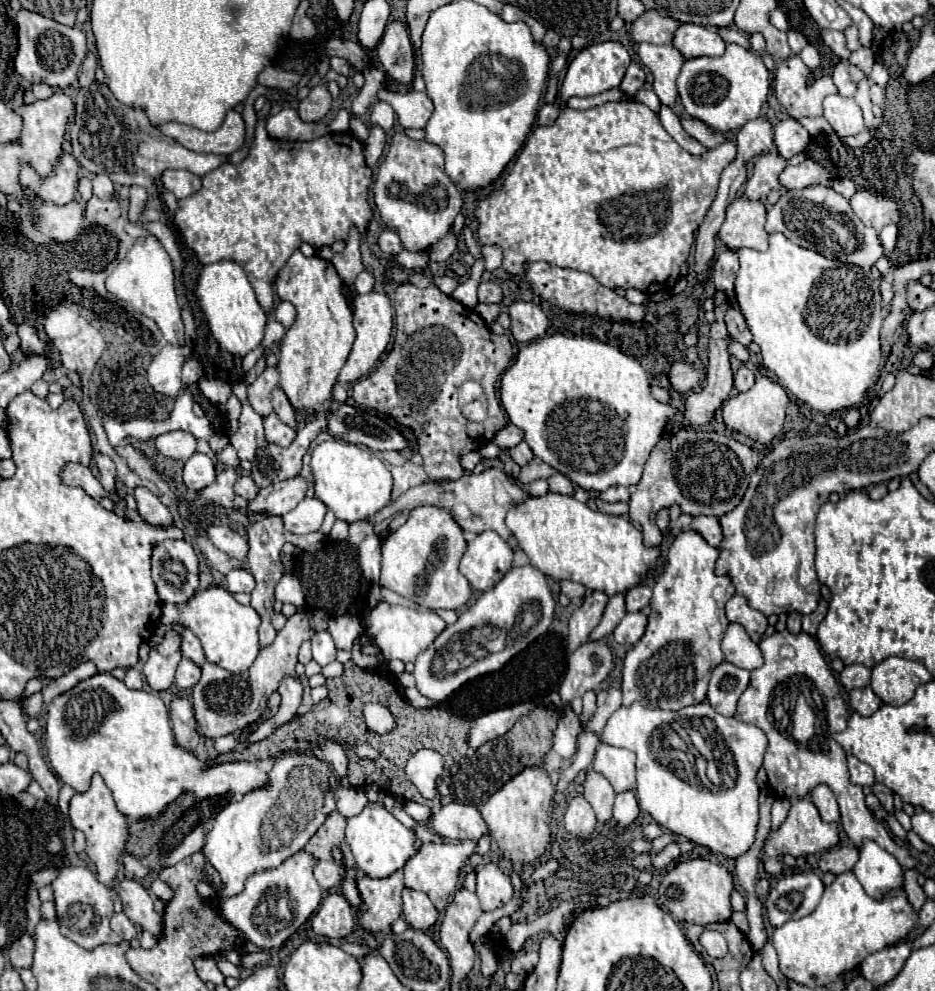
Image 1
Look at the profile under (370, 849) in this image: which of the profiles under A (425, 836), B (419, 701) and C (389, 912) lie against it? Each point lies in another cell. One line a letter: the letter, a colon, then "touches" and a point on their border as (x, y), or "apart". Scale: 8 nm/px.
A: touches (415, 838)
B: apart
C: touches (382, 877)

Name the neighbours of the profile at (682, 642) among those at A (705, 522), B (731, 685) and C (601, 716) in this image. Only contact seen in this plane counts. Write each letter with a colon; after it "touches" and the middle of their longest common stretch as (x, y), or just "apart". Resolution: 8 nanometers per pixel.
A: touches (703, 538)
B: touches (710, 677)
C: touches (622, 694)

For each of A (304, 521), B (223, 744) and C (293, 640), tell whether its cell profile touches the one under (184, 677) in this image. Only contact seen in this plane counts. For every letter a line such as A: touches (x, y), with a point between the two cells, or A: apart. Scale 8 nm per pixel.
A: apart
B: apart
C: touches (199, 678)

